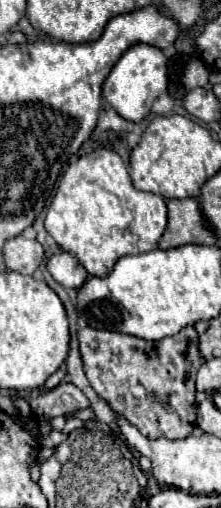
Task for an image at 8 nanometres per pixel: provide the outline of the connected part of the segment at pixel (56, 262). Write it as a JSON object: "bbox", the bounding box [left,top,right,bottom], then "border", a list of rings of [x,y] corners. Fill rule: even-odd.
{"bbox":[47,252,89,290],"border":[[[57,252],[51,256],[49,264],[47,264],[51,276],[65,288],[73,288],[79,290],[83,288],[83,284],[87,282],[89,274],[85,272],[85,268],[77,262],[77,258],[73,258],[67,252]]]}

